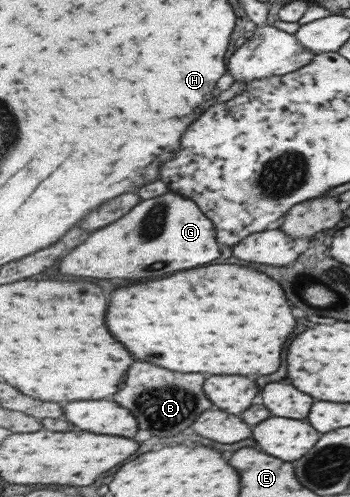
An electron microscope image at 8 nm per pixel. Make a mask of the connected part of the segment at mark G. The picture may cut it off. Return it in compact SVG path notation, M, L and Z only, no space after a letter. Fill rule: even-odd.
M170 191L162 196L141 201L141 204L137 204L127 216L123 216L123 218L119 218L117 222L113 222L113 224L109 224L109 226L97 230L93 236L89 236L86 239L87 242L85 242L85 244L79 245L77 250L73 249L71 254L67 254L67 258L61 262L61 272L67 274L67 276L85 276L85 278L101 278L101 280L113 280L113 278L125 278L125 280L159 280L159 278L167 278L171 272L179 272L179 270L203 266L203 264L209 264L209 262L217 260L217 258L221 256L221 248L219 248L217 238L218 234L215 230L214 222L199 208L198 203L186 198L184 195Z

